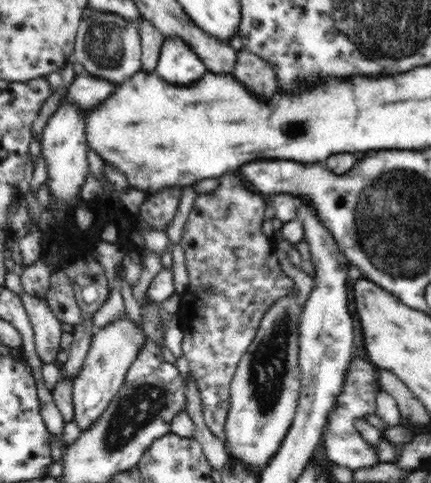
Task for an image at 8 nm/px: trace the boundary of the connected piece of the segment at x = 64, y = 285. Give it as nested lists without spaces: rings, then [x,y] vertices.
[[[62,269],[52,274],[46,301],[60,322],[72,325],[82,322],[82,309],[78,307],[72,283]]]

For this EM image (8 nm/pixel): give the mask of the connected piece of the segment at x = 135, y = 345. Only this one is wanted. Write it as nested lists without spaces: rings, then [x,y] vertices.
[[[124,312],[116,321],[100,327],[91,338],[82,368],[73,378],[74,420],[71,424],[78,426],[80,431],[89,430],[106,411],[114,396],[118,394],[120,387],[124,385],[126,373],[137,357],[145,338],[142,328],[133,324],[127,312]]]

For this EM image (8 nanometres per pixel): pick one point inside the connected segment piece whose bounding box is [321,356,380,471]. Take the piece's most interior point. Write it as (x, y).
(344, 446)

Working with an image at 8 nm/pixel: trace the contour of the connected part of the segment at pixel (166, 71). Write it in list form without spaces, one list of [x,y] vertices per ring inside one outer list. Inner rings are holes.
[[[165,38],[155,72],[166,82],[188,85],[206,74],[204,61],[180,38]]]

